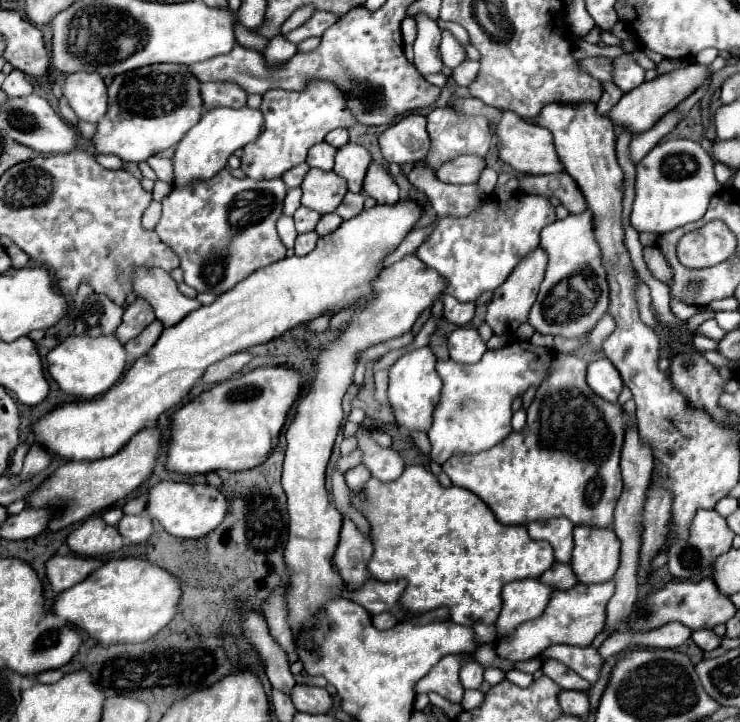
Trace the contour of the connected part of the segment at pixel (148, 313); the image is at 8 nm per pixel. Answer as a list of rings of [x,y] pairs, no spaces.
[[[135,298],[127,306],[127,310],[123,314],[123,322],[115,330],[115,336],[119,340],[123,340],[123,344],[127,344],[129,340],[137,338],[151,322],[153,322],[153,308],[143,298]]]

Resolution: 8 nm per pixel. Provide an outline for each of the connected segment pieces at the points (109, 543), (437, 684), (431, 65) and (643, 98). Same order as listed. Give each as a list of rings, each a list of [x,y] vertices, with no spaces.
[[[95,516],[87,518],[69,534],[67,546],[75,554],[97,558],[117,552],[123,546],[123,538],[119,536],[119,532],[115,532],[115,526],[107,526],[99,516]]]
[[[443,656],[433,668],[431,672],[417,684],[417,694],[421,692],[437,692],[443,698],[451,700],[451,702],[461,702],[463,698],[463,686],[459,680],[459,668],[461,668],[461,658],[463,656]]]
[[[417,12],[417,38],[413,42],[415,46],[415,68],[427,76],[433,72],[441,72],[441,56],[439,56],[439,40],[441,40],[441,28],[435,20],[431,20],[425,12]]]
[[[691,62],[683,68],[677,68],[669,74],[661,74],[649,82],[643,82],[641,86],[633,88],[631,92],[623,94],[621,100],[613,106],[613,110],[609,112],[613,124],[617,126],[625,126],[625,128],[631,128],[631,132],[645,132],[649,130],[659,118],[663,118],[667,112],[671,112],[673,108],[677,108],[687,96],[691,96],[697,88],[701,88],[703,84],[707,84],[711,76],[711,70],[709,66],[705,64],[697,64],[697,62]]]

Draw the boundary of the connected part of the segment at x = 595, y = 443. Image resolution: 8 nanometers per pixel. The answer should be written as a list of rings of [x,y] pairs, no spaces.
[[[557,354],[553,358],[553,366],[551,366],[551,376],[541,384],[541,388],[537,388],[535,400],[527,410],[527,426],[521,432],[511,432],[511,436],[507,436],[507,440],[499,442],[495,448],[489,448],[487,452],[479,452],[475,456],[453,456],[453,460],[447,460],[445,464],[445,474],[451,478],[451,482],[455,486],[467,488],[471,492],[475,492],[495,514],[495,518],[505,524],[505,526],[525,526],[529,522],[535,520],[551,520],[551,518],[561,518],[565,516],[567,520],[571,520],[575,526],[591,526],[591,528],[611,528],[613,524],[613,510],[615,504],[621,496],[623,490],[623,480],[621,480],[621,470],[619,470],[619,456],[621,456],[621,446],[623,446],[623,436],[625,436],[625,422],[623,422],[623,410],[619,404],[607,404],[603,400],[599,400],[599,396],[595,396],[595,392],[591,392],[591,388],[587,388],[585,382],[585,372],[587,372],[587,362],[577,358],[575,354]]]

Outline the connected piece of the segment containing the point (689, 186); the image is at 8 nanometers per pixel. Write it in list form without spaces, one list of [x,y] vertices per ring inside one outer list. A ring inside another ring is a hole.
[[[665,140],[657,144],[635,168],[635,202],[629,222],[637,232],[665,234],[695,222],[707,212],[711,196],[721,190],[721,184],[713,174],[711,156],[693,140]]]

